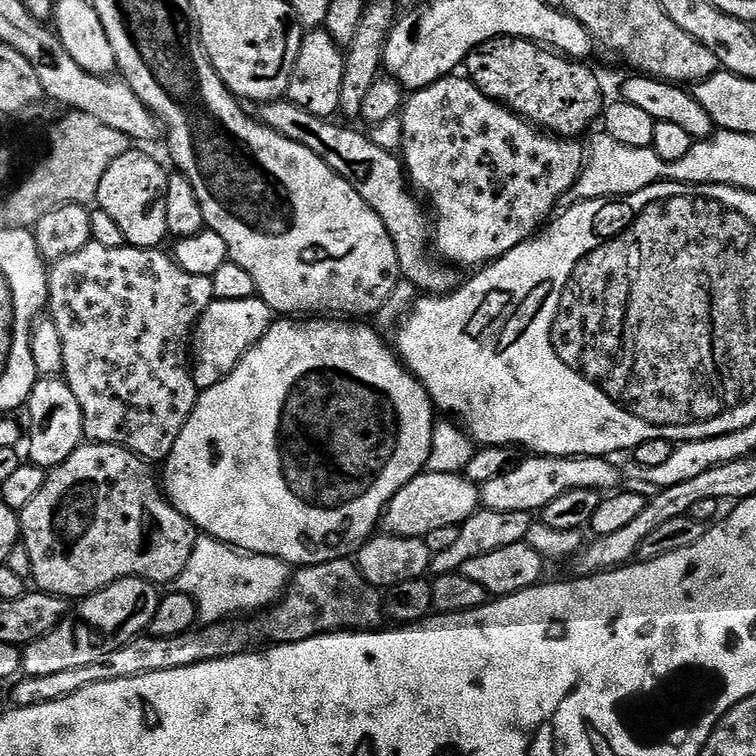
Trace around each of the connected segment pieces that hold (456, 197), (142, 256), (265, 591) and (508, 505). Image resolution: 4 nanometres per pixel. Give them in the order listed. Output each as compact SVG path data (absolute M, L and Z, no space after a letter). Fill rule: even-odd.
M460 74L443 76L438 82L434 82L430 86L420 88L418 91L411 93L402 105L402 111L398 116L398 123L400 126L398 148L402 153L402 163L406 179L409 185L421 197L428 196L433 210L436 211L436 220L434 216L434 223L430 228L431 251L443 263L449 266L461 266L460 264L465 264L466 267L473 267L472 269L475 269L477 266L483 266L493 260L497 260L499 256L505 256L507 252L514 250L514 246L524 243L525 240L531 240L533 236L537 235L545 227L549 217L557 211L556 203L563 196L567 197L571 193L573 186L576 185L577 178L579 178L580 173L586 167L585 145L583 148L580 142L577 142L575 139L557 138L537 128L529 120L524 120L516 112L512 112L510 109L505 108L503 104L499 104L497 100L491 100L486 94L482 94L482 90L478 90L474 87L471 80Z
M95 242L82 246L78 254L70 254L66 258L55 261L48 268L48 302L47 311L54 326L58 326L58 335L62 338L62 354L64 355L63 379L67 380L70 390L74 390L74 398L82 408L84 415L84 440L94 444L116 444L119 448L126 448L134 455L145 461L163 461L168 455L169 445L175 440L180 427L188 420L188 416L196 408L198 389L192 380L190 367L190 340L200 315L212 305L214 286L211 276L190 274L176 265L175 259L168 256L164 250L155 248L107 248L98 246Z
M207 534L201 535L194 546L194 554L190 554L190 562L186 562L186 570L178 574L174 581L175 591L186 594L196 603L197 617L205 625L211 626L241 614L255 614L272 607L285 592L288 591L290 566L285 560L273 556L259 556L253 552L241 552L230 544L224 544Z
M532 454L515 466L507 469L502 474L490 478L479 485L480 503L490 510L518 510L519 512L539 513L558 494L570 490L594 490L601 494L615 489L622 472L615 468L611 459L602 456L546 456ZM520 464L520 465L519 465ZM616 484L616 485L615 485ZM608 488L608 489L607 489Z

